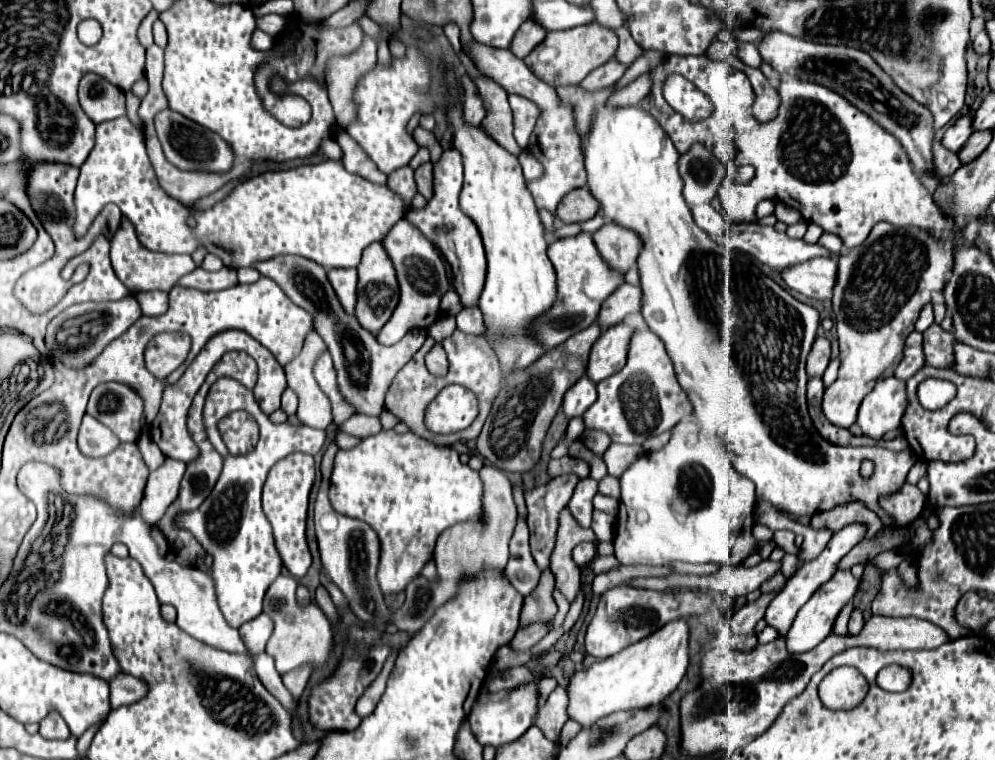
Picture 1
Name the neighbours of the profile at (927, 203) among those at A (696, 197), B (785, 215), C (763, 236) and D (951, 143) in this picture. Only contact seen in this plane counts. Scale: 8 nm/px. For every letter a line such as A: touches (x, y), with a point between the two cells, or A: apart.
A: touches (721, 183)
B: touches (790, 207)
C: touches (745, 221)
D: apart

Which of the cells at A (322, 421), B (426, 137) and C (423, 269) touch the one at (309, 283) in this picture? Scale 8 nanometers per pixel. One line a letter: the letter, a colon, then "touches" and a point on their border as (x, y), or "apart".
A: touches (321, 338)
B: apart
C: touches (398, 340)

